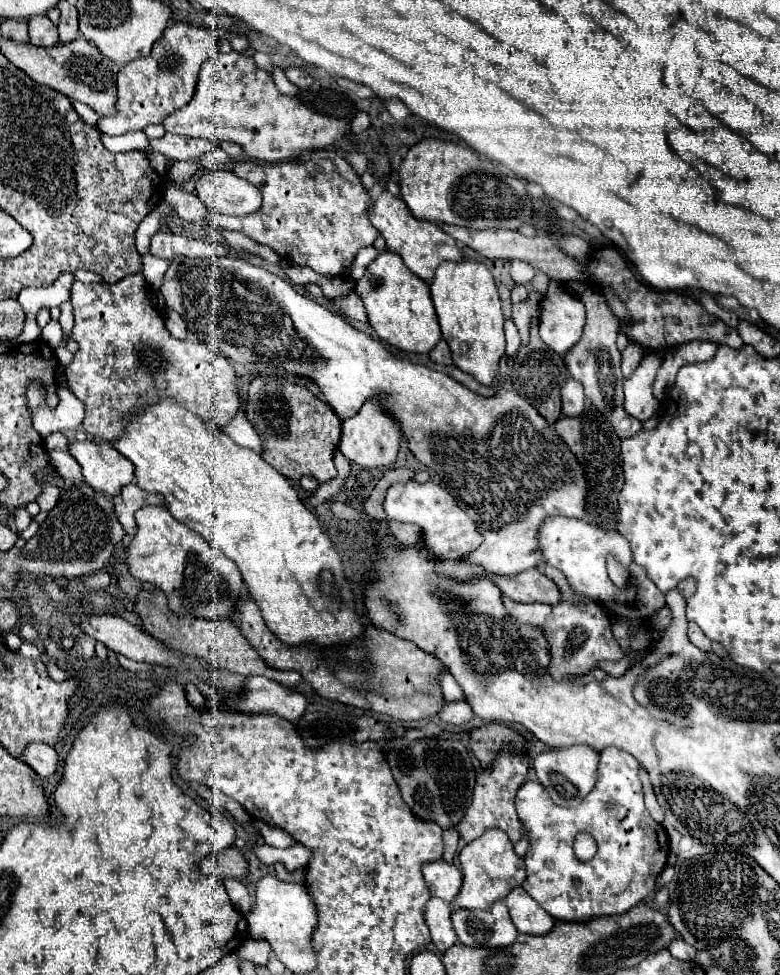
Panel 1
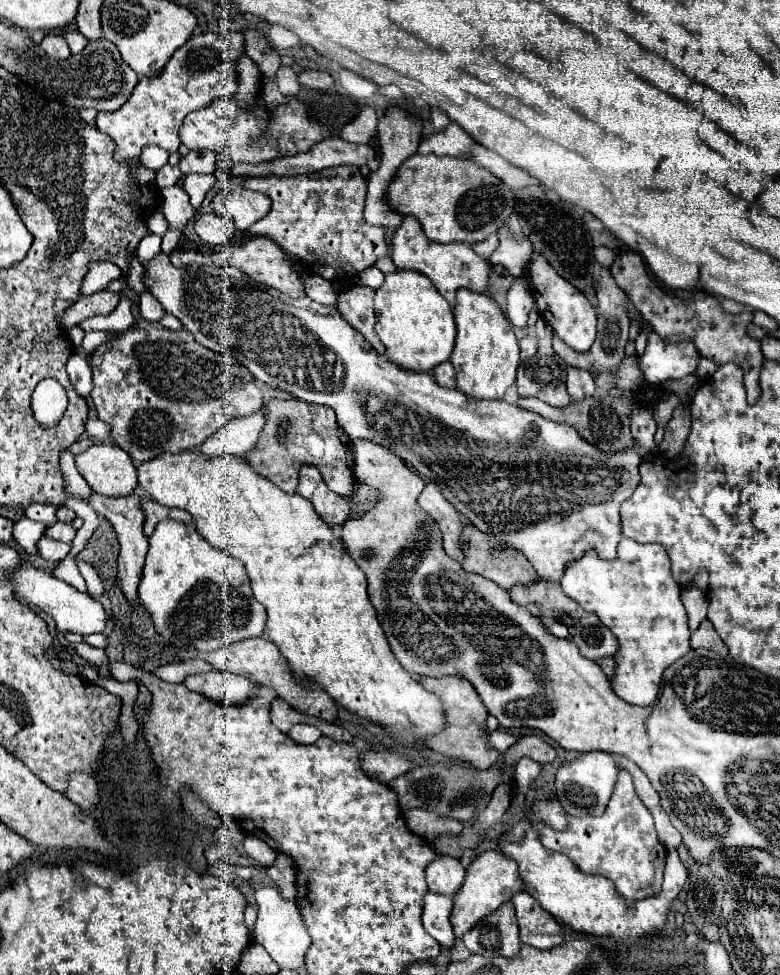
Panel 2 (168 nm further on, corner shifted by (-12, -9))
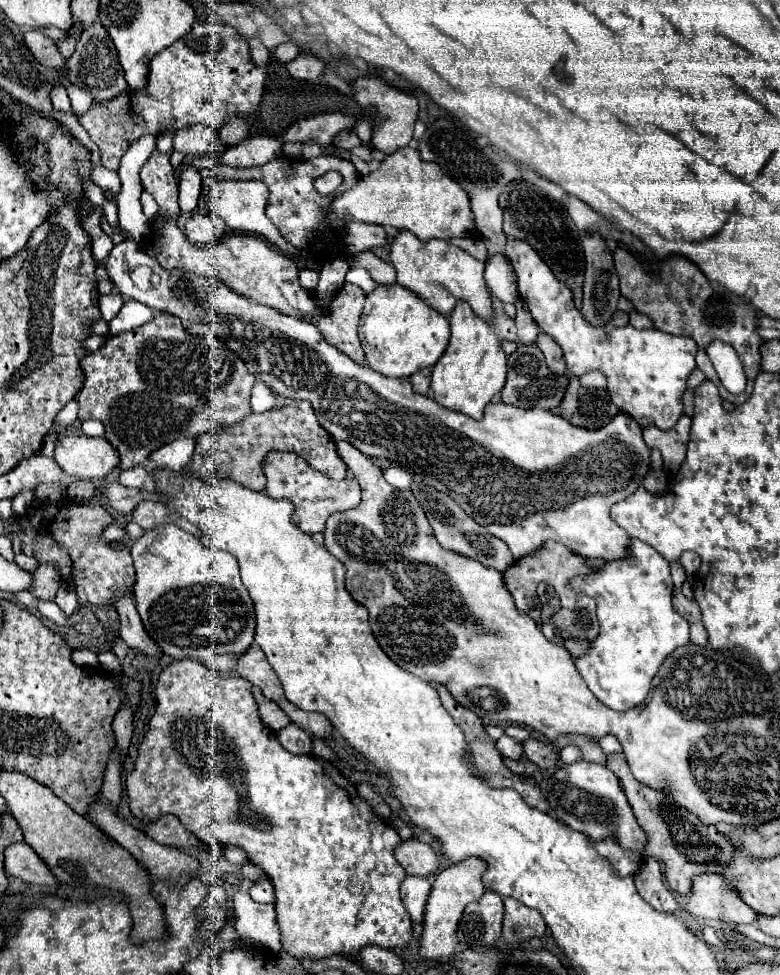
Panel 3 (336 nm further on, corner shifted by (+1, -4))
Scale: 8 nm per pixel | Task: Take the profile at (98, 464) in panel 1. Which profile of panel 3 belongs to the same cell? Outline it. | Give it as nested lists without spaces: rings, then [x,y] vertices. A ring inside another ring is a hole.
[[[60,435],[54,459],[76,479],[104,479],[118,465],[116,449],[106,439],[86,435]]]

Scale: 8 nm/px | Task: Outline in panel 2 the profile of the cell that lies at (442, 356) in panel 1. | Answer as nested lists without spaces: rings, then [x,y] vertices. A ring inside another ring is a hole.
[[[447,360],[443,364],[439,364],[435,370],[433,370],[433,376],[435,380],[445,386],[445,388],[457,388],[457,380],[455,380],[455,368],[453,364]]]

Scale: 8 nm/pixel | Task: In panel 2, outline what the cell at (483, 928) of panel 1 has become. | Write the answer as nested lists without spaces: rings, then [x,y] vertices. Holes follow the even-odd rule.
[[[505,902],[497,912],[473,926],[465,936],[463,944],[469,952],[481,956],[505,956],[513,958],[521,950],[519,928],[515,922],[515,908]]]

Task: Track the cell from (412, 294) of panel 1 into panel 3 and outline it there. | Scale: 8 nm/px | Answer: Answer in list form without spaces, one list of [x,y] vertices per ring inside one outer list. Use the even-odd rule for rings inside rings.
[[[378,285],[368,297],[358,327],[366,363],[386,377],[410,377],[424,367],[432,367],[448,347],[450,325],[444,315],[428,307],[406,287]]]

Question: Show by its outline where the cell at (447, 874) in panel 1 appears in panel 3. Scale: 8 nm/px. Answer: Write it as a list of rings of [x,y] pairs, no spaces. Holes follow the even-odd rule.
[[[416,839],[402,841],[396,847],[394,857],[408,875],[420,875],[420,877],[428,877],[428,875],[436,873],[438,863],[440,863],[438,853],[432,851],[430,845],[420,843]]]

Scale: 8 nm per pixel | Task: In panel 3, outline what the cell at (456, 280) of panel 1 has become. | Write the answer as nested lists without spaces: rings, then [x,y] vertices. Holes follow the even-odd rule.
[[[460,301],[450,315],[450,343],[446,353],[432,369],[432,399],[456,413],[468,415],[472,419],[484,417],[484,407],[492,401],[496,393],[502,391],[506,383],[506,355],[500,347],[494,329],[480,319],[468,303]]]

